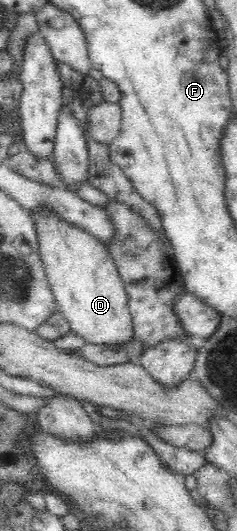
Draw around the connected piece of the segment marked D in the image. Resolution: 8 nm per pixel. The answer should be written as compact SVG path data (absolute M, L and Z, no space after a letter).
M49 207L28 209L36 230L38 253L44 266L50 289L55 302L66 321L71 325L71 331L83 337L94 345L122 345L132 339L132 316L127 304L127 295L123 279L108 250L94 236L64 220Z

